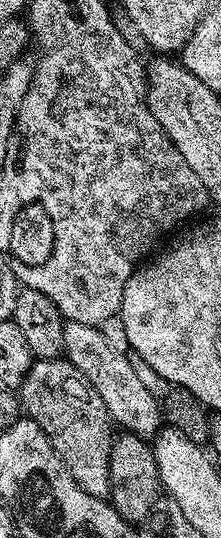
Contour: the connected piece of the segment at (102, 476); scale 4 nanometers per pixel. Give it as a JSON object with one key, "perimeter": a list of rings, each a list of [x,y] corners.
{"perimeter":[[[36,359],[18,388],[20,406],[52,440],[66,469],[86,493],[99,499],[110,495],[110,449],[114,424],[102,397],[85,381],[74,365],[60,359]]]}

